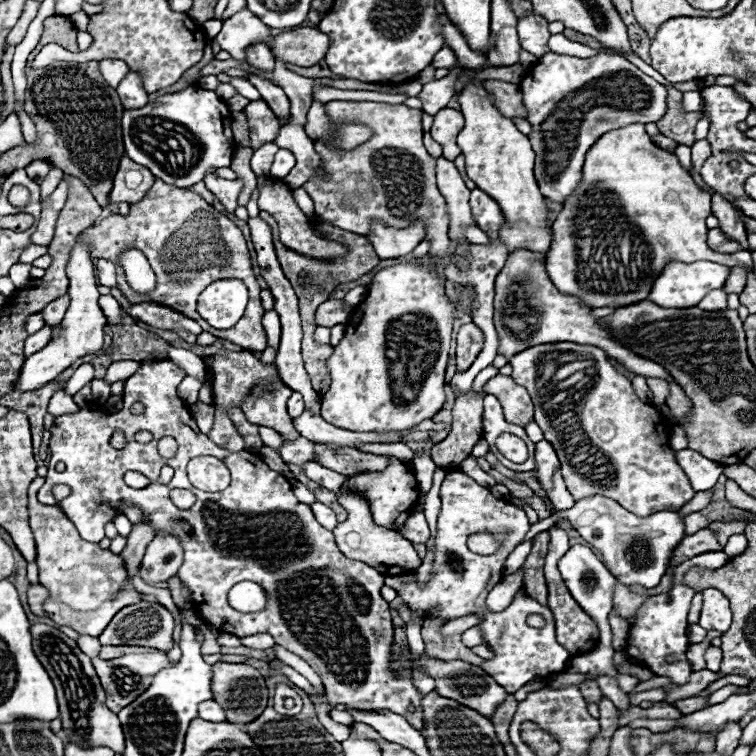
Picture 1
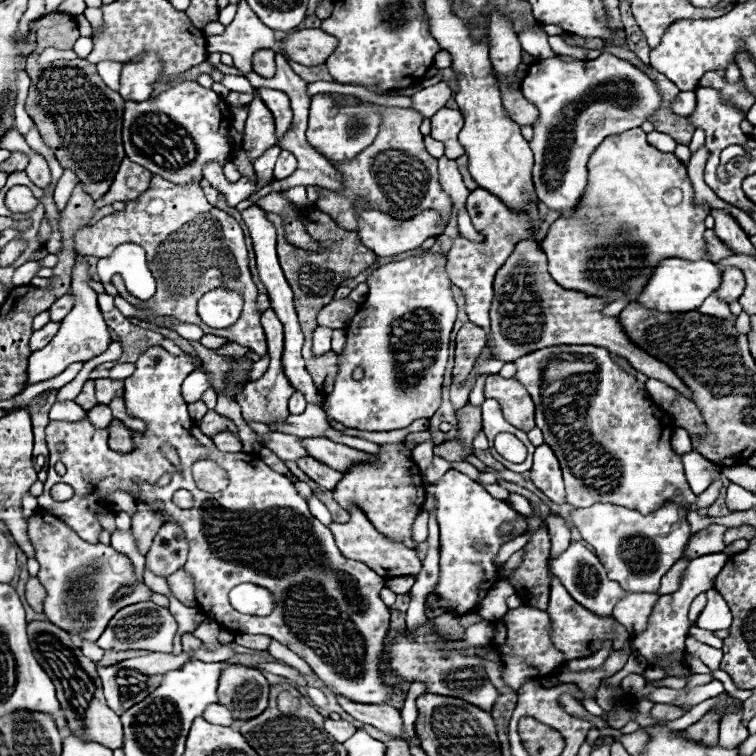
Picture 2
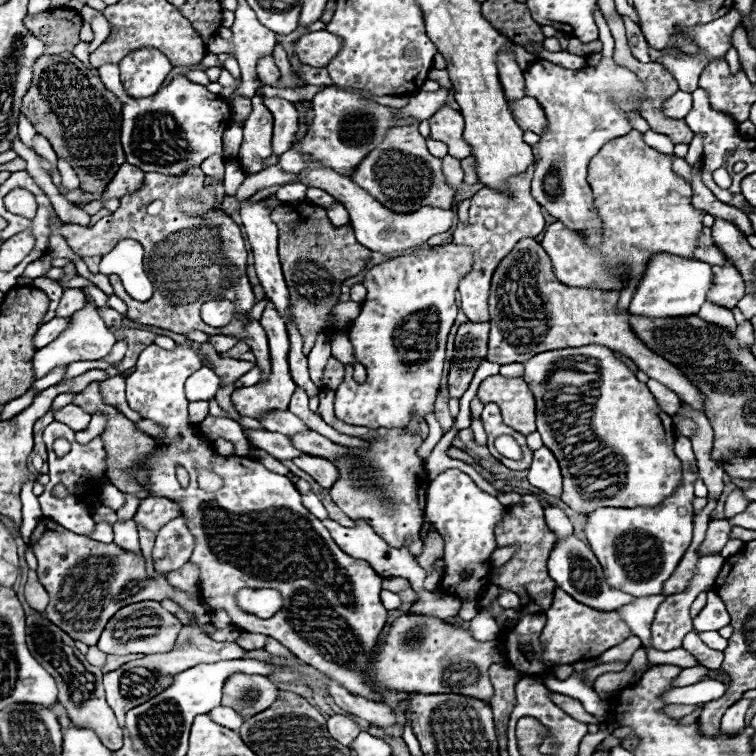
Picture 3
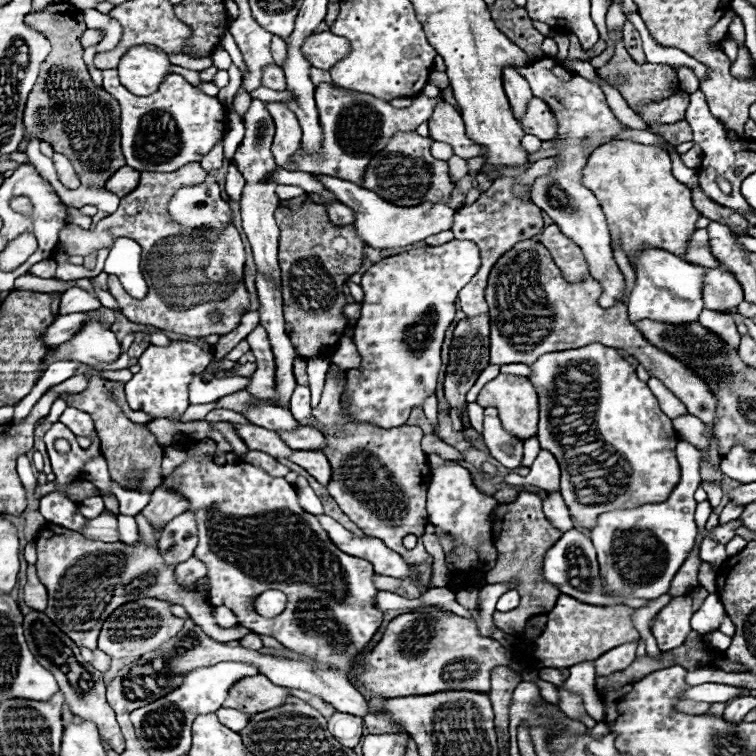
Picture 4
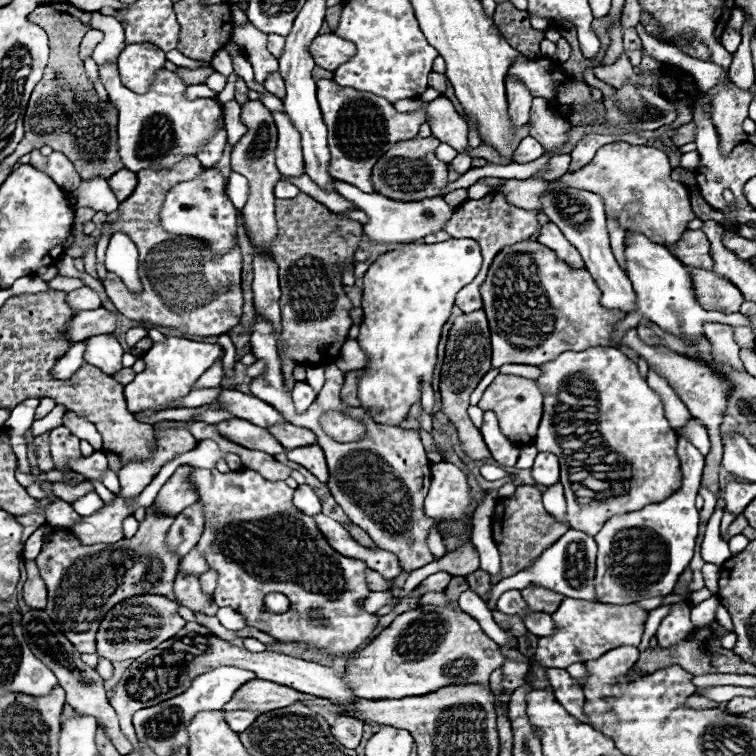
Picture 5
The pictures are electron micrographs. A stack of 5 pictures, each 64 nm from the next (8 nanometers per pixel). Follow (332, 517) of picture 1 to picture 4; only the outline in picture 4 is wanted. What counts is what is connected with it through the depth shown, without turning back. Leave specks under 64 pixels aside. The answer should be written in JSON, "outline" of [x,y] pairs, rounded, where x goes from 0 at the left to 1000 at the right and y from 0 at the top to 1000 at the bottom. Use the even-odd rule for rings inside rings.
{"outline":[[[405,643],[405,646],[397,646],[394,648],[394,664],[397,664],[397,669],[402,672],[402,675],[407,675],[410,680],[426,680],[429,675],[426,675],[426,667],[423,667],[423,661],[421,661],[421,656],[415,653],[415,648],[410,646],[410,643]]]}

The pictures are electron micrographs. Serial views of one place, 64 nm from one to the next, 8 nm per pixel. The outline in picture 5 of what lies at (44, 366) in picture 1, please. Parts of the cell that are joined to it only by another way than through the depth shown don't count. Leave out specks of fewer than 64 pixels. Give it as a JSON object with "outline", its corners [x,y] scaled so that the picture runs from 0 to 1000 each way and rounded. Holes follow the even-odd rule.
{"outline":[[[132,442],[132,444],[122,444],[114,450],[116,460],[111,466],[111,476],[132,489],[138,489],[138,495],[153,495],[159,489],[164,489],[161,484],[161,471],[164,463],[156,455],[156,450],[146,447],[143,442]]]}

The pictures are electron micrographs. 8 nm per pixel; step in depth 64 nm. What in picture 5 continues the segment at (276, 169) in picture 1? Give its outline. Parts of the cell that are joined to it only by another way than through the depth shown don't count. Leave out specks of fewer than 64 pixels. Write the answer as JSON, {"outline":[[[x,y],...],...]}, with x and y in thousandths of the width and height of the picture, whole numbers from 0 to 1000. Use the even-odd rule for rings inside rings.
{"outline":[[[421,106],[421,135],[426,143],[429,161],[434,167],[434,193],[437,193],[437,230],[466,246],[474,246],[481,254],[492,251],[492,220],[508,206],[524,188],[534,183],[550,183],[553,169],[563,153],[563,138],[550,151],[524,148],[521,140],[495,124],[455,116],[442,106]]]}

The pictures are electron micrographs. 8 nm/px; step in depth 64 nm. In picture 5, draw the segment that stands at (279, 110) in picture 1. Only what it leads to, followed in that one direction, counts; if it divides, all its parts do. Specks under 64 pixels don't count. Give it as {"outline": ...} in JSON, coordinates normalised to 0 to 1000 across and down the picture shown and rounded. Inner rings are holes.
{"outline":[[[362,151],[368,164],[368,196],[365,196],[365,220],[373,233],[394,235],[402,230],[399,198],[397,198],[397,175],[386,167],[378,151]]]}

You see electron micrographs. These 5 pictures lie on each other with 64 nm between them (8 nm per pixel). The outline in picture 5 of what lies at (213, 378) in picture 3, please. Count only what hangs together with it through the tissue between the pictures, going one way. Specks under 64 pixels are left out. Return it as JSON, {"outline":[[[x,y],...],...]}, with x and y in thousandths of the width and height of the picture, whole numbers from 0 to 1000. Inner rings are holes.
{"outline":[[[291,511],[291,513],[283,513],[283,516],[254,516],[243,529],[238,529],[238,537],[241,540],[270,537],[278,529],[283,529],[283,524],[288,524],[294,516],[299,516],[299,511]]]}

